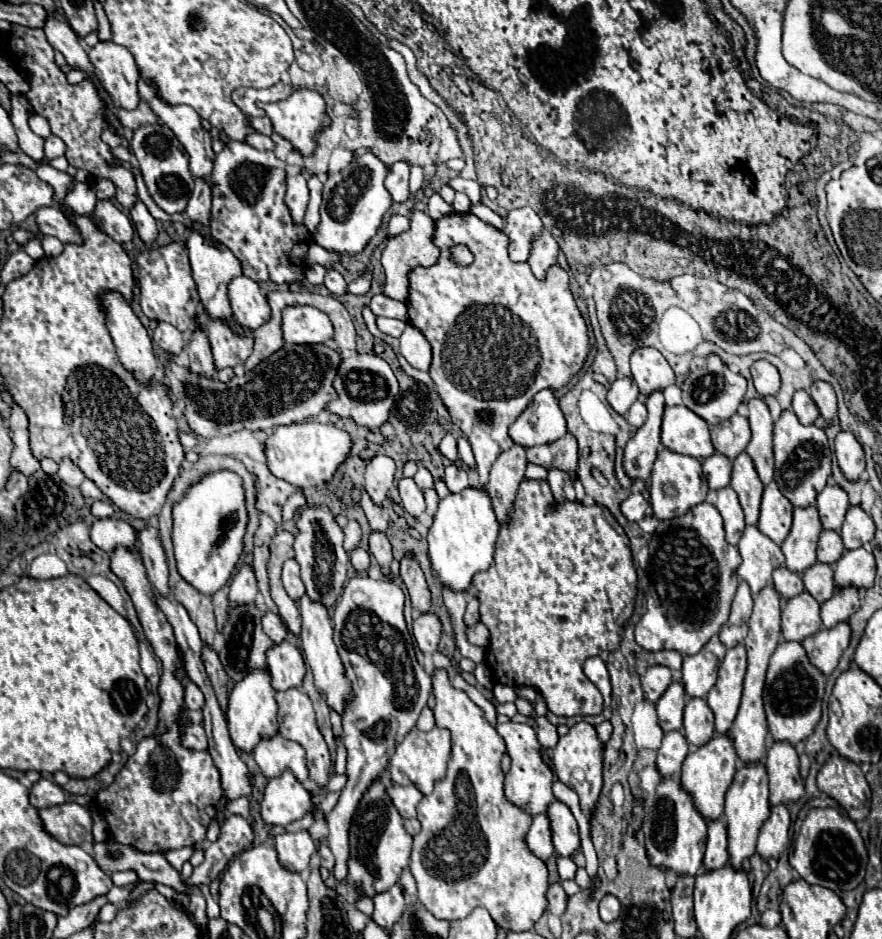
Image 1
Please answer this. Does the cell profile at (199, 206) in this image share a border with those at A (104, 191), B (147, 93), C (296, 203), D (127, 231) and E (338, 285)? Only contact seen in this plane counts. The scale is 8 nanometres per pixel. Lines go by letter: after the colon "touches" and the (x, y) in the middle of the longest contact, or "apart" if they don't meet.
A: apart
B: touches (202, 177)
C: apart
D: apart
E: apart

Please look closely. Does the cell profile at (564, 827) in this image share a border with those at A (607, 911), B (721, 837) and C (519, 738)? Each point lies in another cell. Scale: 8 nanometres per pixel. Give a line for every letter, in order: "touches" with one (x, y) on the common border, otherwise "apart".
A: apart
B: apart
C: touches (550, 803)

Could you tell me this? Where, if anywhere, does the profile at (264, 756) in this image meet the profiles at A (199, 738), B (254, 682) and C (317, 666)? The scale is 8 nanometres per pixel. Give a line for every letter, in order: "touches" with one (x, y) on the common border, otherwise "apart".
A: apart
B: touches (262, 737)
C: apart

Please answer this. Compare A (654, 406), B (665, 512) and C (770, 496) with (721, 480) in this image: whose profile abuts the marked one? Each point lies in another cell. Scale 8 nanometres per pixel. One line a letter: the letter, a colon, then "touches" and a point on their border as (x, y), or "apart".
A: apart
B: touches (704, 476)
C: apart

